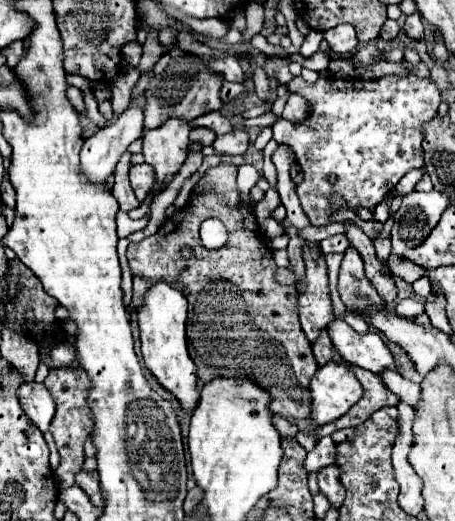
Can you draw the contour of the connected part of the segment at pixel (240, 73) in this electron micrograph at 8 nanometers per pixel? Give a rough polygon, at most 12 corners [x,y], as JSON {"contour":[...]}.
{"contour":[[222,58],[208,64],[226,82],[244,82],[240,60]]}

